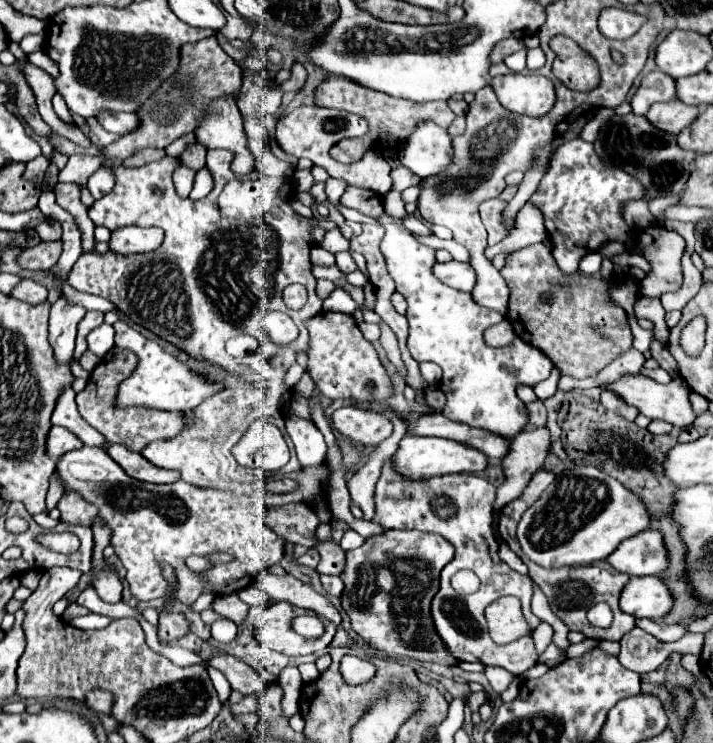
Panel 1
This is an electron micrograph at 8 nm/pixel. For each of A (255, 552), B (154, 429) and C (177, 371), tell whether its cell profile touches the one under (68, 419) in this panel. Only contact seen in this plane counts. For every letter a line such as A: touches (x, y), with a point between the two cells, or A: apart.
A: touches (95, 447)
B: touches (88, 423)
C: apart

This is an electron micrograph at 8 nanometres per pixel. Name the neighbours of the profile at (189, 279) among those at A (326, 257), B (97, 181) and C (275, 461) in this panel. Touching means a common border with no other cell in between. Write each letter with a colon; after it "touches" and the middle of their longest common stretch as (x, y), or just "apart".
A: touches (309, 255)
B: touches (113, 183)
C: touches (285, 441)

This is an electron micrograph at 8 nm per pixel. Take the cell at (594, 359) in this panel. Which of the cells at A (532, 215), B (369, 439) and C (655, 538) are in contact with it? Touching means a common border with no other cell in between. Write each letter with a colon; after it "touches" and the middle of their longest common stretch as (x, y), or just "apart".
A: touches (524, 247)
B: apart
C: apart

